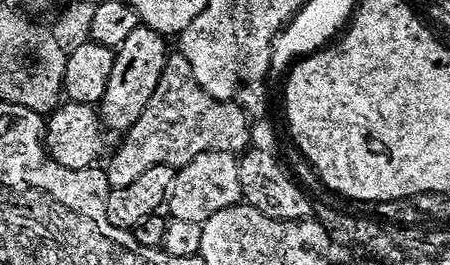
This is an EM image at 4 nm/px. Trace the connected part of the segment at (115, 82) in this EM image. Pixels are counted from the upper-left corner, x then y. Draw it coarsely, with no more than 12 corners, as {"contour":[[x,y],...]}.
{"contour":[[140,23],[117,46],[100,115],[140,119],[166,69],[163,34]]}

